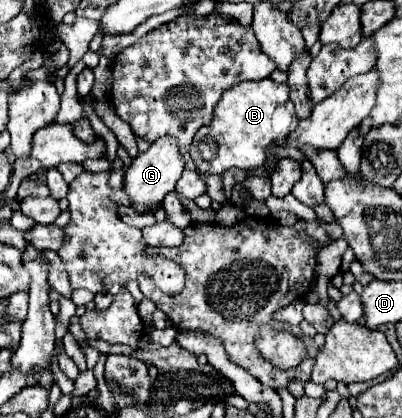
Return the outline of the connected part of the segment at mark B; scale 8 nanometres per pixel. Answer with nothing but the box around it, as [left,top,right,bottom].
[190,78,298,174]

